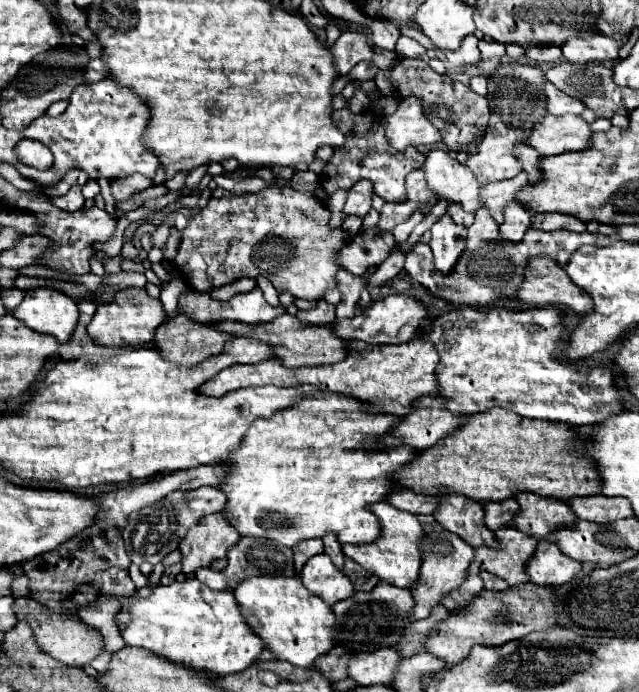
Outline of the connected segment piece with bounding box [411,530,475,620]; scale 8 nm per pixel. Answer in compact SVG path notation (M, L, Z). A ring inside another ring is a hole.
M447 530L441 532L433 532L425 534L425 540L421 542L421 568L419 568L419 578L413 584L413 612L411 618L419 620L419 618L427 618L431 614L431 610L439 604L441 596L447 596L451 590L459 588L461 582L467 576L467 566L471 564L473 558L473 548L467 546L467 542L463 542L457 534L451 534Z

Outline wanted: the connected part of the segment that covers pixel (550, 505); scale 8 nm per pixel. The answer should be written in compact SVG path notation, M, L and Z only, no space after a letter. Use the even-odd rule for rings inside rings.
M517 494L519 510L513 516L513 526L529 536L547 536L559 524L573 526L575 514L567 504L555 498L539 498L539 494Z

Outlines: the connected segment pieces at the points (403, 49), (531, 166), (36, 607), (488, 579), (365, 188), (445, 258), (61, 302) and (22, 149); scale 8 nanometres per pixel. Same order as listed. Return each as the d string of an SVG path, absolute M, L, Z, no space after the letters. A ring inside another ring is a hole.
M401 35L401 43L398 40L395 51L398 55L406 58L420 57L426 53L426 49L416 40L403 35Z
M525 144L515 146L515 158L521 162L521 166L523 166L523 170L529 174L529 178L533 178L533 174L539 172L541 156L535 154L535 150L531 150L529 146L525 146Z
M15 598L13 610L15 610L17 620L29 622L33 636L39 644L39 650L43 650L47 656L59 660L65 666L81 668L83 664L89 664L95 656L99 656L103 652L103 636L99 634L99 630L95 630L79 620L71 620L65 612L49 612L49 608L41 606L33 598Z
M481 572L479 576L481 576L481 580L483 580L483 586L485 586L487 590L505 590L505 588L509 588L509 586L507 586L507 582L503 582L503 580L501 580L499 576L495 576L495 574Z
M363 180L355 182L347 194L347 202L343 206L343 218L349 218L349 216L363 218L371 208L371 200L373 200L371 184Z
M443 214L431 228L431 250L435 256L435 266L441 274L451 274L465 252L467 228L459 226L451 220L451 216Z
M39 286L23 298L13 310L13 316L39 334L49 334L55 336L57 342L67 342L77 326L79 310L77 302L67 294L51 286Z
M25 138L25 140L17 142L15 154L17 154L19 162L23 162L27 166L33 166L37 170L49 170L53 166L51 150L45 144L35 142L35 140L27 140Z

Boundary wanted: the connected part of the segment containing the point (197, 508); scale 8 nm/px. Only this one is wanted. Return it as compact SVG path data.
M203 486L199 490L191 492L173 492L171 496L163 498L163 502L155 502L153 506L147 506L127 518L127 526L123 528L123 540L125 540L125 550L131 558L133 564L149 562L157 564L163 560L165 554L177 550L183 534L195 526L203 516L211 512L219 512L225 506L225 494L217 488Z

